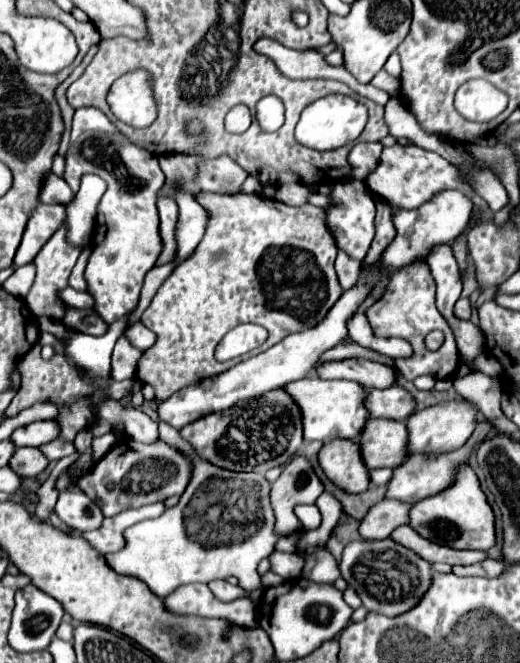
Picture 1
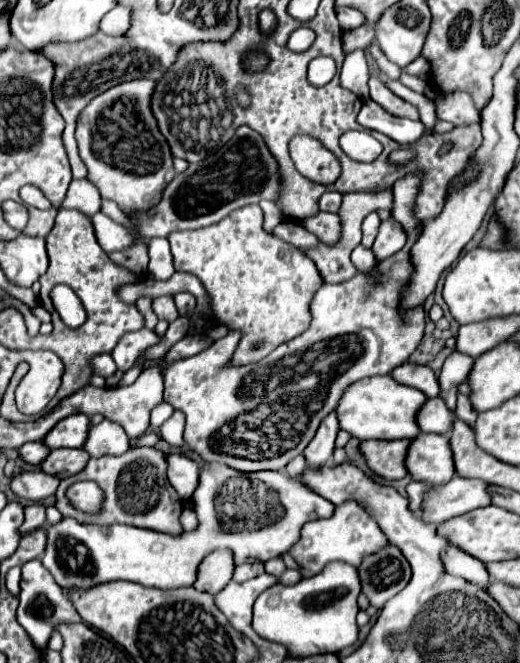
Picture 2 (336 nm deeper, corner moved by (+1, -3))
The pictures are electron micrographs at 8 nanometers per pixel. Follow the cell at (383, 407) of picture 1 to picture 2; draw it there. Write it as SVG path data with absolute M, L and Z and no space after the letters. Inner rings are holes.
M431 397L423 403L423 409L417 413L417 425L423 433L447 433L453 427L453 413L445 407L441 397Z

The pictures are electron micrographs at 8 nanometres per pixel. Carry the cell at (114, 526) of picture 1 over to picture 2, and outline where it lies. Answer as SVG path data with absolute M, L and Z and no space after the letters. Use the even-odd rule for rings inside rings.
M183 505L181 509L181 517L179 517L179 523L183 525L185 531L191 531L197 527L197 517L195 517L195 511L189 507L189 505Z

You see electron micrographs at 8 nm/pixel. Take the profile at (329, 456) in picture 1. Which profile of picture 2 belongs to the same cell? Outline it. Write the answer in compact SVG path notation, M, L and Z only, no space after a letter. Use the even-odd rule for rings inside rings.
M409 439L401 441L361 441L361 453L367 461L367 467L383 477L383 479L403 479L407 475L405 469L405 453Z

